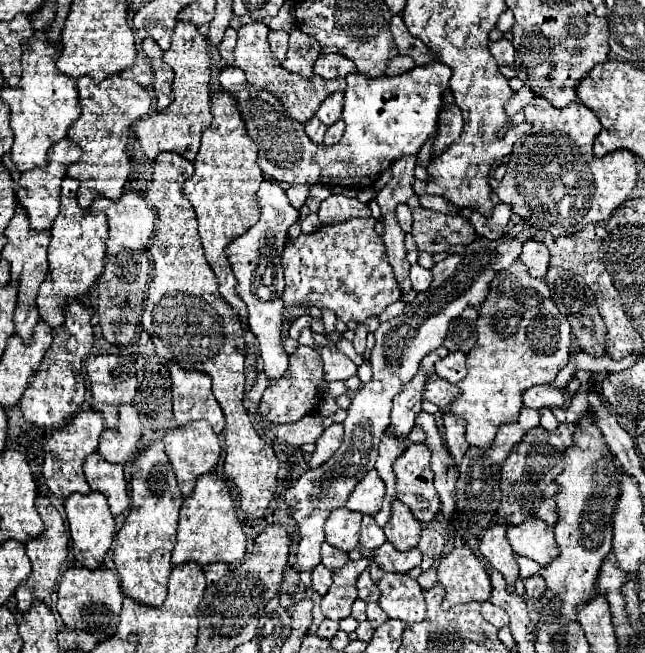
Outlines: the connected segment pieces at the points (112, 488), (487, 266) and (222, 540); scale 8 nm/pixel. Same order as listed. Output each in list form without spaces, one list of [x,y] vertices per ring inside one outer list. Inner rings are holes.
[[[93,452],[85,458],[83,472],[85,472],[85,478],[87,478],[91,490],[101,492],[109,500],[109,508],[111,508],[113,516],[119,516],[127,510],[129,496],[127,496],[127,486],[125,486],[125,476],[123,476],[121,464],[105,462],[105,458],[101,458],[101,454]]]
[[[521,220],[513,226],[509,236],[502,236],[497,240],[477,238],[471,242],[465,250],[465,254],[449,254],[443,262],[437,262],[433,272],[433,284],[423,294],[417,294],[411,304],[405,304],[403,314],[399,314],[393,320],[381,322],[381,326],[375,330],[375,348],[371,352],[371,366],[373,366],[373,378],[369,384],[365,384],[351,402],[349,414],[343,422],[345,428],[345,440],[341,448],[325,462],[323,466],[315,470],[307,470],[297,484],[285,492],[285,502],[291,510],[291,516],[297,520],[301,540],[297,548],[297,570],[313,570],[319,562],[319,550],[325,540],[323,524],[329,518],[331,510],[345,506],[349,494],[353,488],[365,478],[369,470],[373,470],[373,462],[377,456],[379,438],[389,426],[389,414],[391,414],[391,400],[397,396],[419,370],[421,360],[439,348],[445,340],[447,326],[453,318],[457,318],[467,306],[479,306],[487,294],[489,294],[489,282],[495,278],[497,272],[507,270],[513,260],[519,258],[523,242],[534,237],[534,228],[526,220]]]
[[[213,470],[205,476],[199,476],[191,496],[183,500],[179,512],[179,530],[177,530],[177,544],[173,548],[171,562],[175,566],[195,560],[197,564],[205,566],[211,562],[227,562],[233,564],[245,558],[247,538],[243,526],[235,514],[235,500],[231,498],[227,482]]]

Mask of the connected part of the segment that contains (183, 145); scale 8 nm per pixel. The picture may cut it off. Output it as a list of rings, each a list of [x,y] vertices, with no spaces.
[[[177,22],[171,36],[171,48],[163,54],[163,62],[169,64],[175,72],[175,80],[173,80],[175,102],[163,112],[143,118],[135,124],[135,134],[141,142],[143,152],[149,158],[157,158],[157,154],[161,152],[175,152],[185,156],[187,160],[195,160],[201,134],[211,124],[211,112],[209,112],[211,58],[207,54],[209,52],[207,44],[209,44],[209,38],[201,34],[195,24]]]

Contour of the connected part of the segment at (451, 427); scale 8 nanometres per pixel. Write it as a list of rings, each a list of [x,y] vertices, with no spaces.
[[[443,414],[443,424],[445,424],[445,442],[449,448],[449,454],[455,458],[457,464],[461,464],[465,450],[469,448],[469,444],[465,442],[465,422],[461,422],[461,418],[457,418],[457,414]]]

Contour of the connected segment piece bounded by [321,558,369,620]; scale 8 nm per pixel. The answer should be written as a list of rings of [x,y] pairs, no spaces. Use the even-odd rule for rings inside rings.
[[[361,558],[357,562],[349,560],[343,568],[333,572],[333,584],[329,592],[321,598],[321,610],[325,618],[343,620],[351,614],[351,606],[357,600],[355,582],[367,566],[369,566],[369,558]]]

